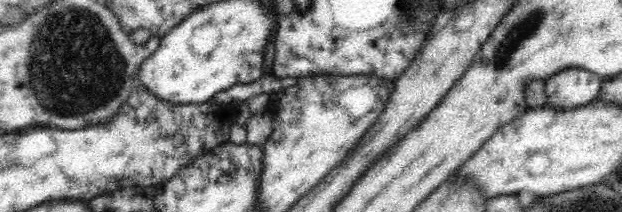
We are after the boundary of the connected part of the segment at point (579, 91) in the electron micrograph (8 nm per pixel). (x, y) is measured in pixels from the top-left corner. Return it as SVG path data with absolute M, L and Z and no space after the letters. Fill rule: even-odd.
M565 69L544 82L547 108L569 110L596 100L602 78L583 69Z

